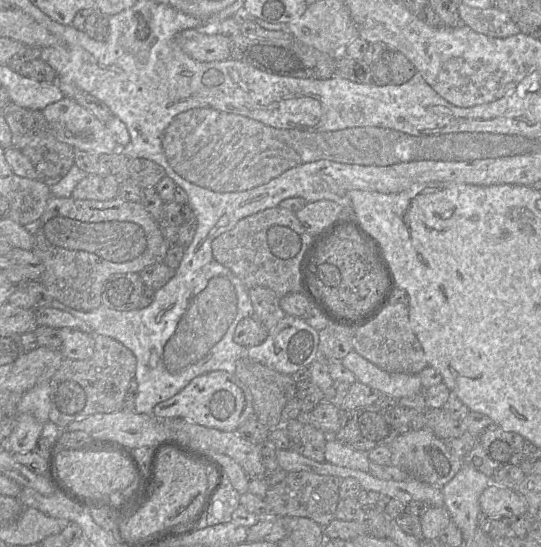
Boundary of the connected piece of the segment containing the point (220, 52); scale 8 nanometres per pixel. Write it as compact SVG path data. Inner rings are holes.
M186 29L175 36L175 42L197 61L223 61L230 58L230 37L222 34L206 34L200 29Z

